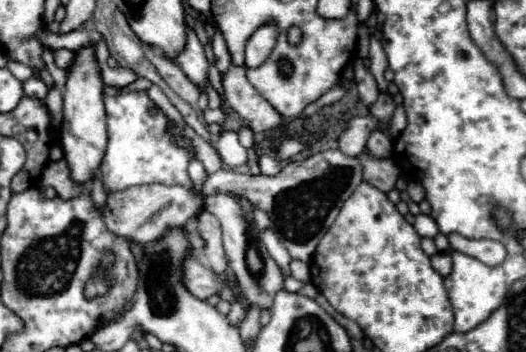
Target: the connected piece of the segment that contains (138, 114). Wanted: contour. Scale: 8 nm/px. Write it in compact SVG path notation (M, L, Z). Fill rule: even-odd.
M147 91L105 95L105 111L107 111L107 133L109 133L109 145L105 151L105 159L101 163L101 181L105 193L123 191L147 183L183 185L191 189L187 165L193 159L193 153L189 147L177 145L175 137L169 131L171 129L169 119L149 99Z

